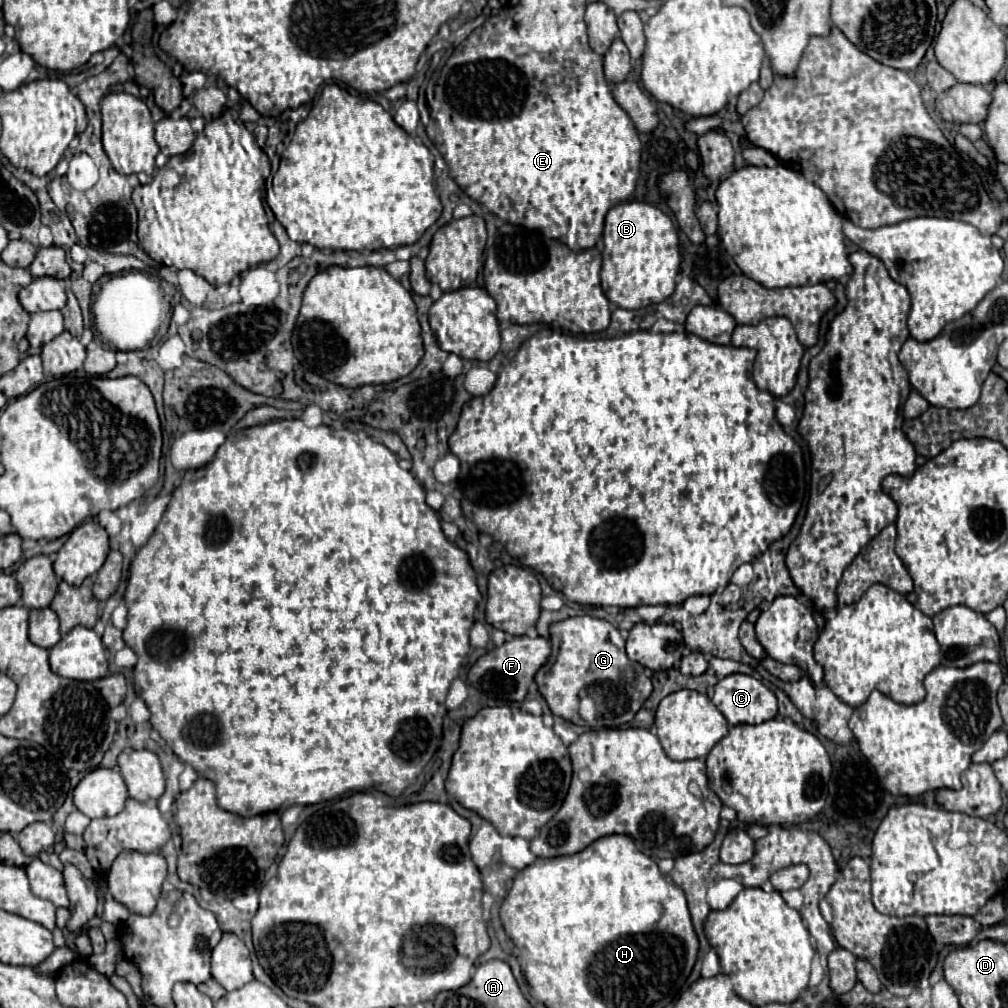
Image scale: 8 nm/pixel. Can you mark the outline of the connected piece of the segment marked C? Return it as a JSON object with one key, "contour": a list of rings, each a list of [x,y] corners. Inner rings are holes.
{"contour":[[[741,673],[721,679],[711,701],[729,725],[763,723],[777,717],[775,695],[761,681]]]}

